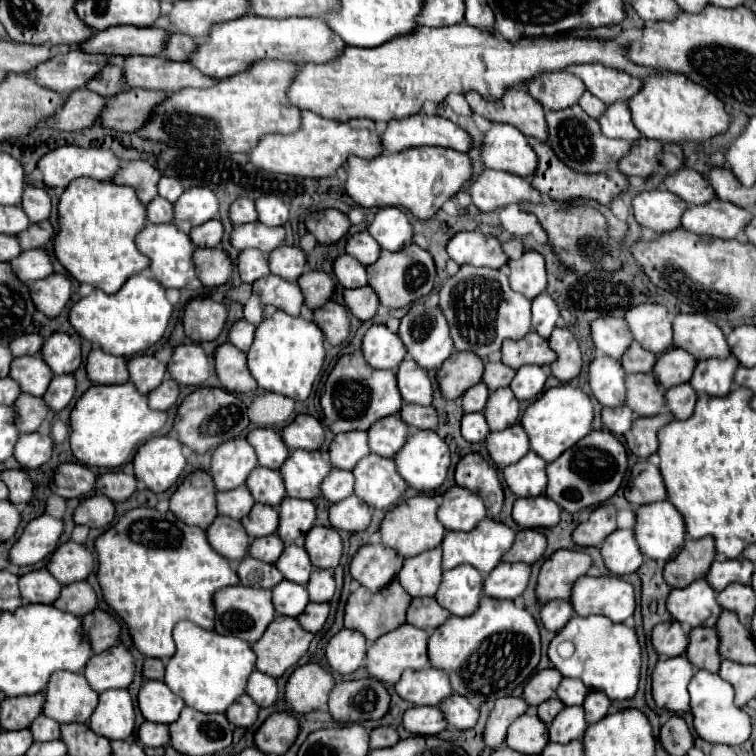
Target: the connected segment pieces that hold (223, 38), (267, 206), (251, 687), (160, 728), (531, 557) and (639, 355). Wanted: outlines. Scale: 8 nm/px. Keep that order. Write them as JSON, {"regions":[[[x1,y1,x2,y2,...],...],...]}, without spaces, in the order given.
{"regions":[[[252,13,220,23,212,27,210,37,202,39,196,51,190,55,194,67,204,75,226,79,238,73,248,71,252,61,260,59,280,59,292,63,324,63,340,57,346,43,322,21,316,17,288,17,288,19,268,19,256,17]],[[260,197,254,201,258,221,264,225,284,225,288,221,288,207,278,197]],[[252,671,252,675,248,677,246,693,254,699,254,703,258,707,270,707,278,697,278,687,272,677,268,677,260,671]],[[144,721,138,729,138,739,144,747,162,747,170,741,168,735,168,725,160,725,160,723,150,723]],[[522,529,516,533,516,541,512,545,512,551,504,555,504,563,526,563,532,565,538,559,542,559,546,551,546,537,538,533,536,529]],[[632,343,632,347,628,347,628,353,622,355,620,363,626,373,650,373,656,363,656,355,642,349,638,343]]]}

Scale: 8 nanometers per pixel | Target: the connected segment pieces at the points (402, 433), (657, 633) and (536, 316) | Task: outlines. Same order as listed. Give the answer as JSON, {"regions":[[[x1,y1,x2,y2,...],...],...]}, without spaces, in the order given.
{"regions":[[[394,415,394,417,378,419,366,433,368,433,370,451,380,457,392,459,406,443,408,425,398,415]],[[670,619,652,629,652,645,662,657,678,657,686,653,688,635,682,631,682,625,678,621,672,623]],[[540,293,534,301,532,301,532,327,534,331,548,339,552,329,556,327,560,319,560,311,558,305,554,303,554,299,548,293]]]}

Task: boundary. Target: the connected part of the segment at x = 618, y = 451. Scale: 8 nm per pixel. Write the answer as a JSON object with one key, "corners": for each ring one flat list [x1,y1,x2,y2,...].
{"corners":[[606,429,592,431,584,439,580,439,576,447,570,447,568,451,564,451,564,455,546,465,546,495,570,513,576,513,590,505,600,505,618,491,626,473,626,465,628,459,624,445]]}

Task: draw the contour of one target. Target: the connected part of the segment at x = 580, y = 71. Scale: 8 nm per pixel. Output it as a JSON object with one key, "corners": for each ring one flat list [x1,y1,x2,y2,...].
{"corners":[[600,63,574,65,568,67,568,71,576,73,584,81,588,91,602,99,606,105,612,105,616,101,628,101,630,95,636,95,642,87,642,79]]}

